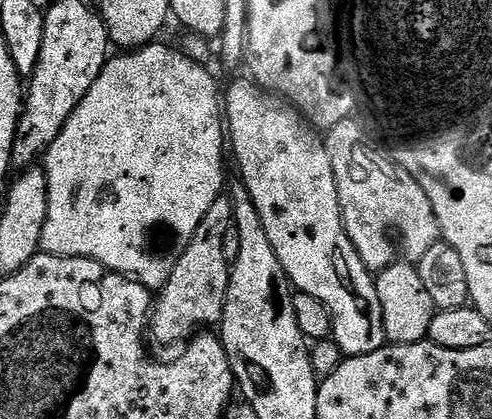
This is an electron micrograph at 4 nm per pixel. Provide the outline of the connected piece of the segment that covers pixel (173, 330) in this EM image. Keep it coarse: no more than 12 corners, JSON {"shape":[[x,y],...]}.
{"shape":[[235,202],[201,219],[149,318],[159,349],[218,326],[232,262]]}

